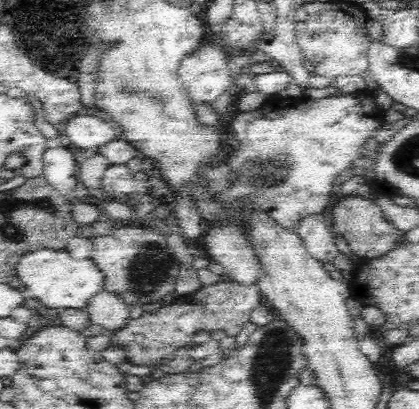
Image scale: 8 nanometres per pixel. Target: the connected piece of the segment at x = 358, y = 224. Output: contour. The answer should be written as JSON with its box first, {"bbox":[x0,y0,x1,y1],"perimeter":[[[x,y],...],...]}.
{"bbox":[327,195,403,259],"perimeter":[[[342,195],[327,213],[330,225],[335,235],[340,235],[347,241],[350,250],[360,259],[377,258],[387,254],[395,244],[403,244],[400,232],[393,228],[392,223],[383,217],[381,207],[372,199],[355,195]]]}

